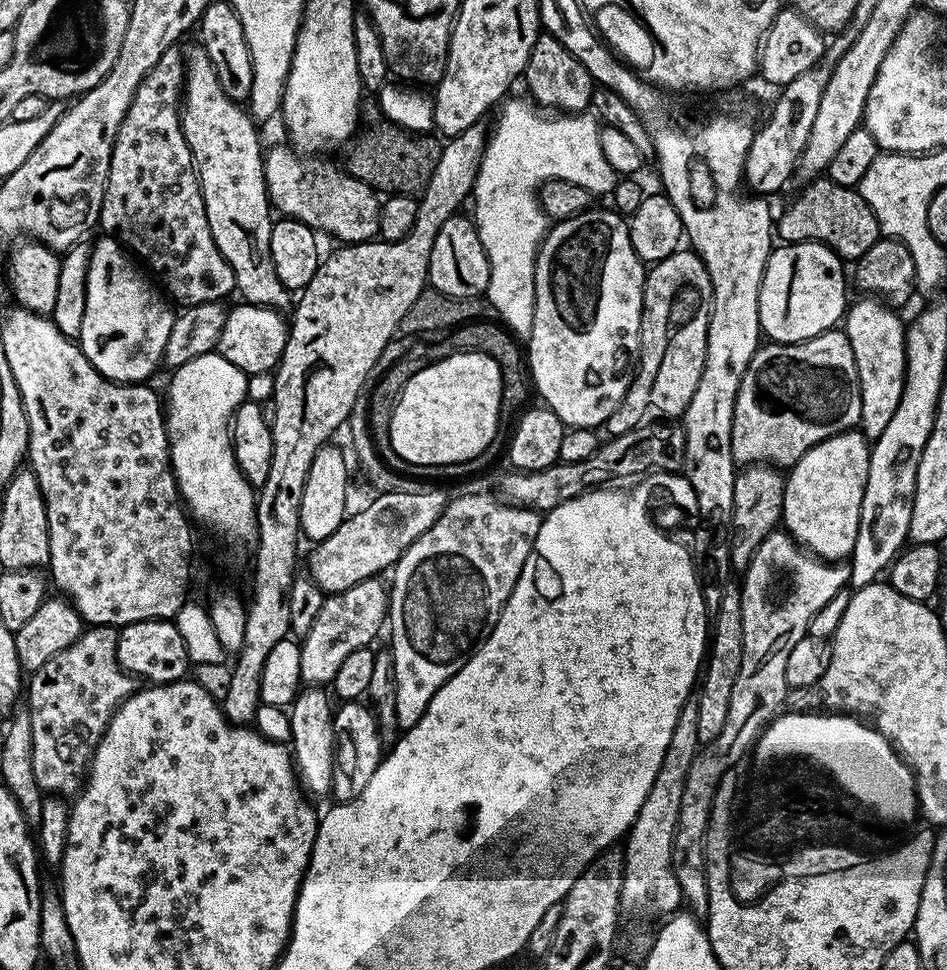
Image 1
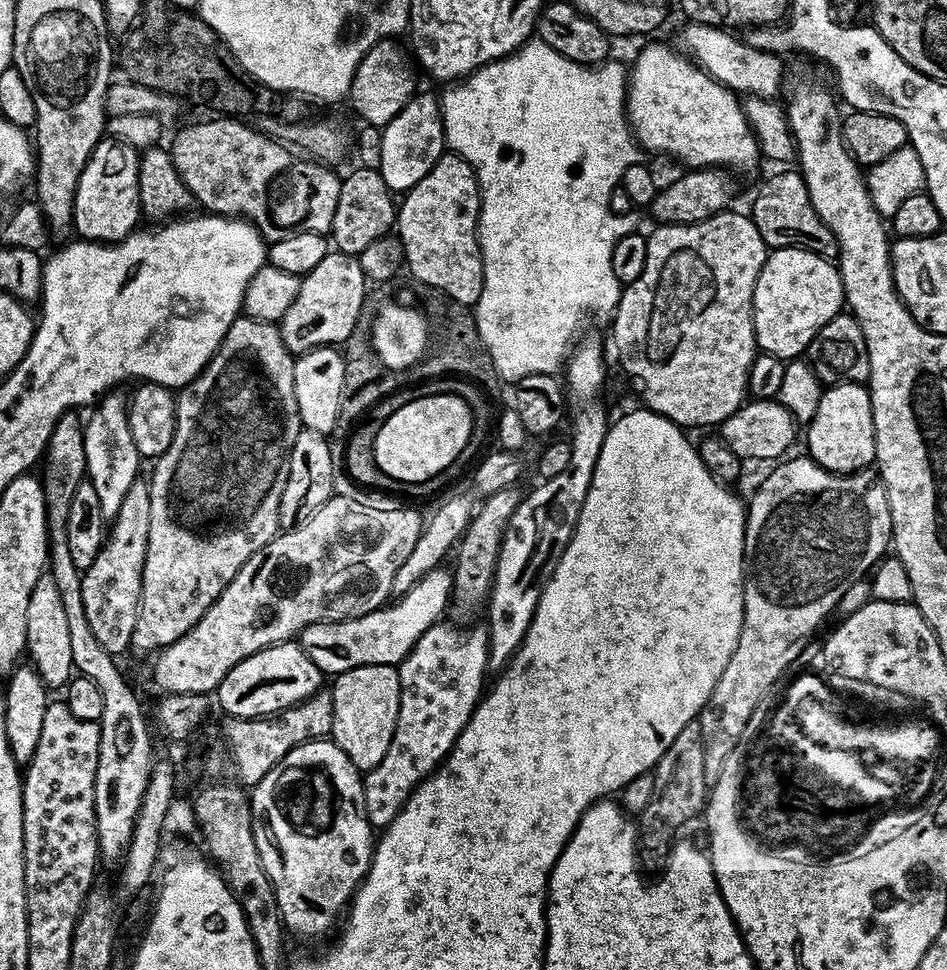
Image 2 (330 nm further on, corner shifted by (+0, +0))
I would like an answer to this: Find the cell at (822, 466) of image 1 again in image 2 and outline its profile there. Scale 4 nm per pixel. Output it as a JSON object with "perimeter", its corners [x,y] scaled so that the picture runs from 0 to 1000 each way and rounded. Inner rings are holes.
{"perimeter":[[[880,396],[870,400],[864,414],[864,427],[851,438],[852,469],[874,487],[907,487],[925,473],[925,448],[921,430],[921,411],[912,396]]]}

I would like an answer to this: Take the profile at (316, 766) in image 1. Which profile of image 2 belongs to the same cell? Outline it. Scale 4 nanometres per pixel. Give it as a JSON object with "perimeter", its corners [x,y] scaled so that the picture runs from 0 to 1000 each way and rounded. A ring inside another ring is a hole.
{"perimeter":[[[343,761],[341,763],[328,763],[319,769],[310,769],[310,773],[306,773],[306,777],[302,777],[302,781],[298,781],[298,786],[294,786],[281,798],[281,802],[277,802],[277,806],[272,806],[264,816],[265,830],[265,853],[267,858],[267,866],[271,872],[271,878],[275,881],[277,893],[283,902],[283,908],[287,911],[287,916],[291,920],[291,929],[296,935],[296,942],[300,945],[300,951],[305,962],[308,961],[313,965],[342,965],[351,956],[354,958],[355,943],[362,941],[366,937],[373,922],[380,914],[380,908],[389,899],[389,894],[393,888],[395,877],[395,855],[389,848],[389,844],[384,842],[384,805],[382,803],[381,793],[375,792],[370,786],[370,781],[365,781],[365,777],[355,768],[354,763]]]}

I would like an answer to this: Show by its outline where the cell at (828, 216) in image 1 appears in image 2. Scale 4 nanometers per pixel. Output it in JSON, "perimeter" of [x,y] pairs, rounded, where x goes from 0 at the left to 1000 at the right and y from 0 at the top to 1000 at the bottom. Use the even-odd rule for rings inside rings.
{"perimeter":[[[844,176],[819,177],[798,198],[794,206],[792,222],[800,241],[805,241],[812,257],[850,256],[860,262],[882,269],[887,262],[887,255],[872,229],[864,223],[864,216],[855,208],[851,188]]]}

